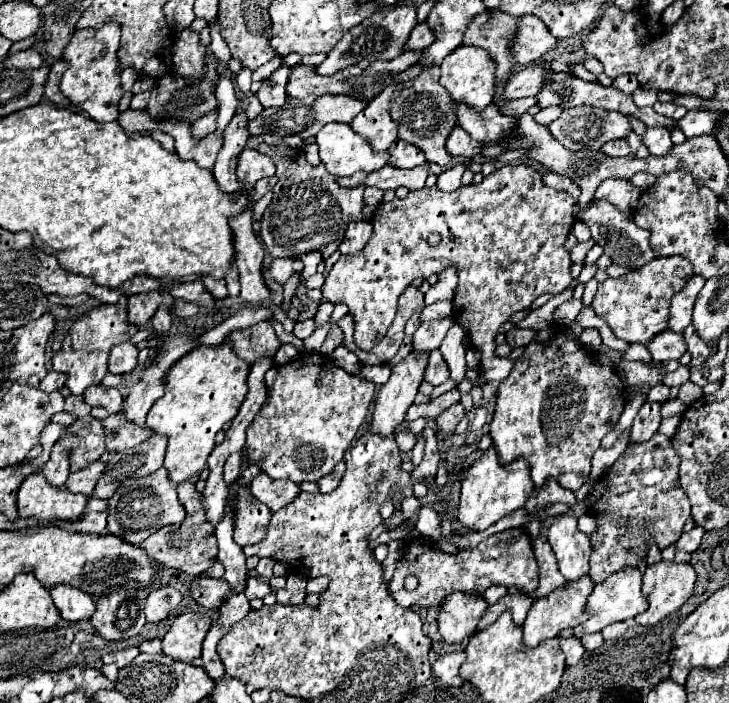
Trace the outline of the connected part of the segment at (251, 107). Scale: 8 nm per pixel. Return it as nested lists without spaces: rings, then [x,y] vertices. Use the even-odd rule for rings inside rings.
[[[248,95],[241,101],[246,104],[246,115],[249,119],[256,118],[263,111],[263,106],[260,104],[256,95]]]

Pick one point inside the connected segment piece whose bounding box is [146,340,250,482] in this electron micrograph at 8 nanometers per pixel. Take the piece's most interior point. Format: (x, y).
(204, 391)

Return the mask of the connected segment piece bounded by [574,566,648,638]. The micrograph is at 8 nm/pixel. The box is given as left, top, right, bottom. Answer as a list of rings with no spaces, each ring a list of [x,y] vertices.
[[[626,566],[624,570],[618,570],[616,574],[612,574],[612,578],[608,578],[608,582],[602,582],[600,586],[596,586],[592,596],[588,598],[590,618],[574,628],[574,636],[582,638],[588,632],[600,632],[604,626],[608,626],[612,622],[628,620],[628,618],[642,614],[648,608],[648,600],[644,598],[640,584],[642,584],[642,572],[638,570],[638,566]]]

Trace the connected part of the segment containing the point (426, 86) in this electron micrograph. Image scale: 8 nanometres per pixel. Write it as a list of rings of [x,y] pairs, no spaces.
[[[440,66],[426,68],[420,78],[414,80],[410,88],[398,90],[392,96],[392,118],[400,124],[398,126],[398,138],[410,144],[416,144],[424,154],[428,162],[434,162],[438,166],[446,166],[452,156],[446,150],[446,138],[456,126],[456,114],[454,114],[454,100],[446,92],[446,88],[440,84]]]

